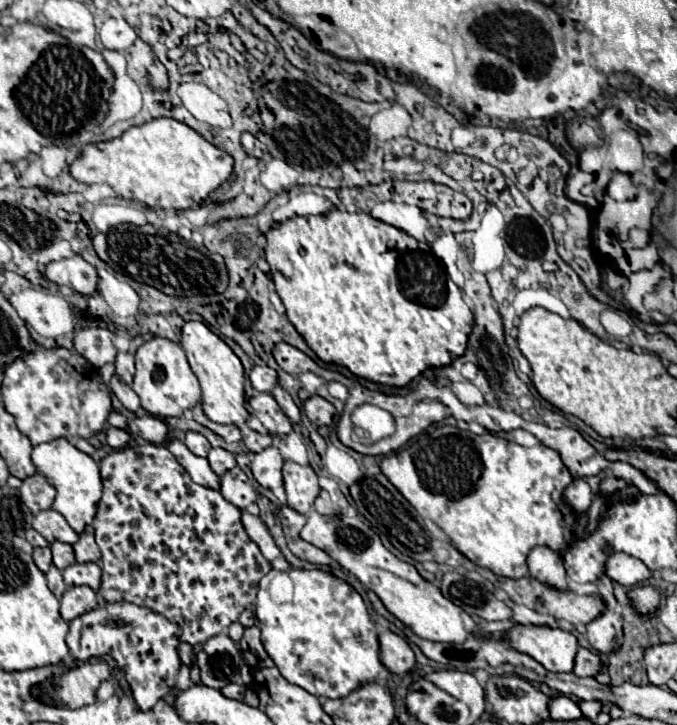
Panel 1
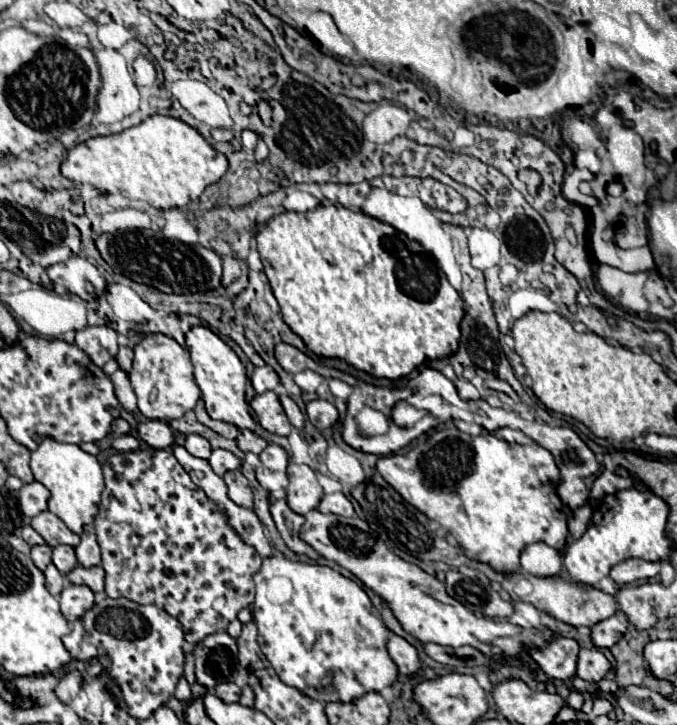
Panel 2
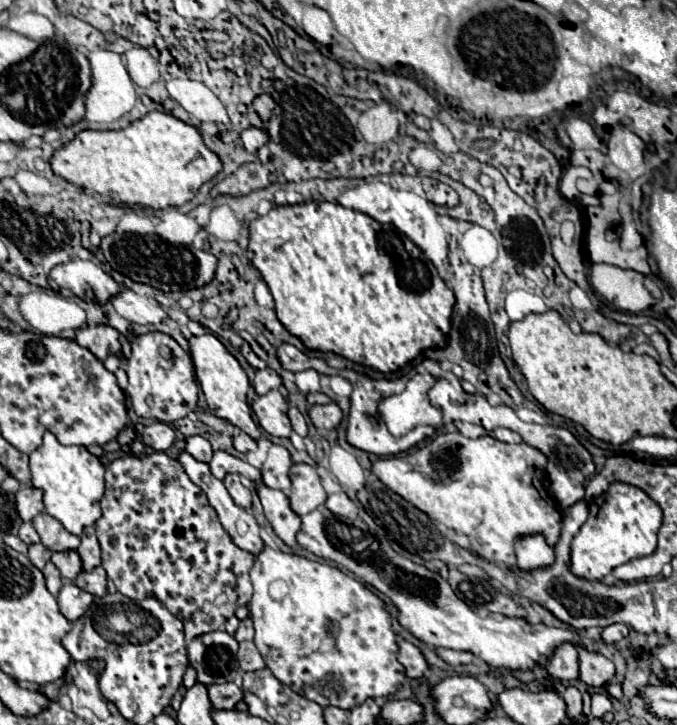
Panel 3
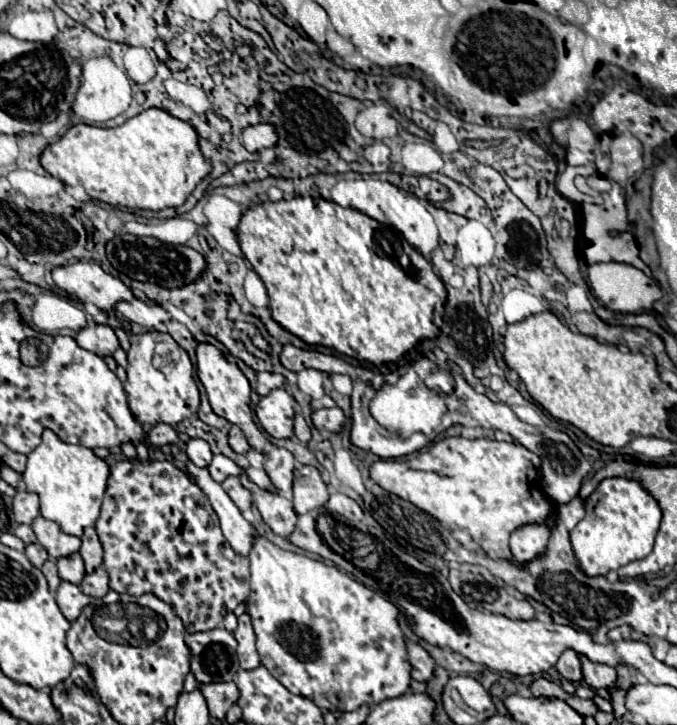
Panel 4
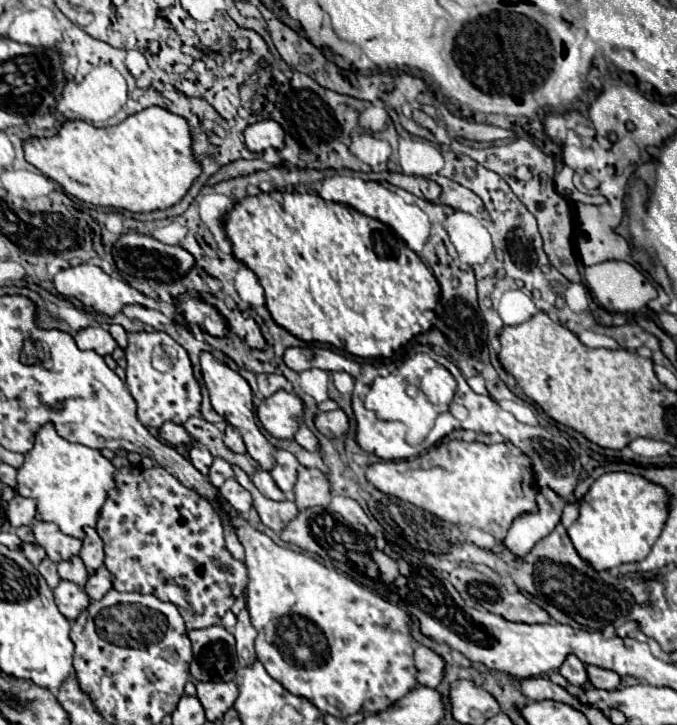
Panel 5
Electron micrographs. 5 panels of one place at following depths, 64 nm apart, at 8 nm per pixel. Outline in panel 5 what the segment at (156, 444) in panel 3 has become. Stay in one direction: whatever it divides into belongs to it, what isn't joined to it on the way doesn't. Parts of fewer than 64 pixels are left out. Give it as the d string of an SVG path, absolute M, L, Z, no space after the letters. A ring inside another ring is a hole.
M166 422L158 428L158 438L170 446L178 446L178 444L190 444L192 438L190 434L178 426L178 424L172 424L172 422Z

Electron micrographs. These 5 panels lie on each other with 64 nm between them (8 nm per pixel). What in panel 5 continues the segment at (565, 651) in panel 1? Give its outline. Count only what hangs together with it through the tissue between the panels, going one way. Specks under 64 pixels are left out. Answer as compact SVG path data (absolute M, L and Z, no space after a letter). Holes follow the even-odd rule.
M566 656L564 664L560 666L560 674L574 686L584 686L588 680L584 664L580 664L580 660L576 656Z

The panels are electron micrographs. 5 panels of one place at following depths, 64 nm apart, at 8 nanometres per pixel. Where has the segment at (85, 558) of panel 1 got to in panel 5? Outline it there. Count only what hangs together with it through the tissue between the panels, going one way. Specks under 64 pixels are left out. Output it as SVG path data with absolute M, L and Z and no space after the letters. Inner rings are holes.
M86 528L86 538L82 540L82 550L80 550L80 558L86 564L88 574L94 574L102 562L104 562L104 550L102 550L102 540L98 536L98 532L94 528Z

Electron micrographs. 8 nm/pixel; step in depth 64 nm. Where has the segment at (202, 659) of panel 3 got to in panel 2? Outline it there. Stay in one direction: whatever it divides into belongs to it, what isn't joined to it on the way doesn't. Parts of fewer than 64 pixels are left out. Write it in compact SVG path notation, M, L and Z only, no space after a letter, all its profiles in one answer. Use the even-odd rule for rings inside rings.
M216 632L206 636L200 644L194 646L196 660L196 680L212 690L216 684L234 682L240 670L236 640L228 632Z

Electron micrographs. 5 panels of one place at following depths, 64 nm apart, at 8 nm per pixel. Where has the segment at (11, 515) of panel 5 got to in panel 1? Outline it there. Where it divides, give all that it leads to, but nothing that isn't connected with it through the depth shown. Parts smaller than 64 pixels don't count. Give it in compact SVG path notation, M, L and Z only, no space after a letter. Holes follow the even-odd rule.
M38 472L34 476L28 476L20 486L20 498L32 514L52 508L54 496L56 488L52 488L52 484L48 484L48 480L44 480L44 476L40 476Z

